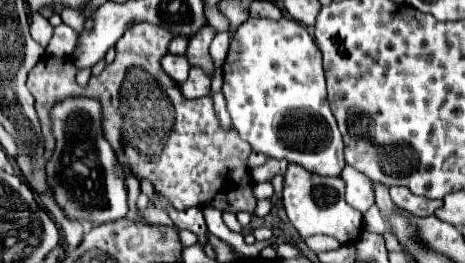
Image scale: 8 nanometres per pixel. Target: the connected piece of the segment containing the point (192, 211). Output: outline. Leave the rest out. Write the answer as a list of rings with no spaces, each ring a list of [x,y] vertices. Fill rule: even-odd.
[[[167,207],[167,213],[173,219],[173,225],[177,229],[181,229],[181,223],[205,223],[203,209],[201,207],[189,207],[185,211],[175,211],[175,209]]]

